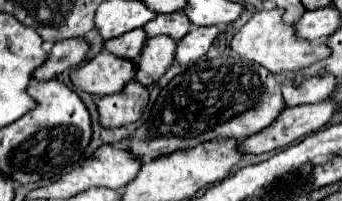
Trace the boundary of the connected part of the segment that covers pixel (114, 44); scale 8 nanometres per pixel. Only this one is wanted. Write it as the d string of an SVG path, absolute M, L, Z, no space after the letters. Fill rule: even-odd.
M138 28L136 32L128 32L124 36L106 40L104 50L118 56L118 58L126 58L126 60L136 62L136 56L140 56L140 48L144 48L144 40L146 40L146 32L142 28Z

